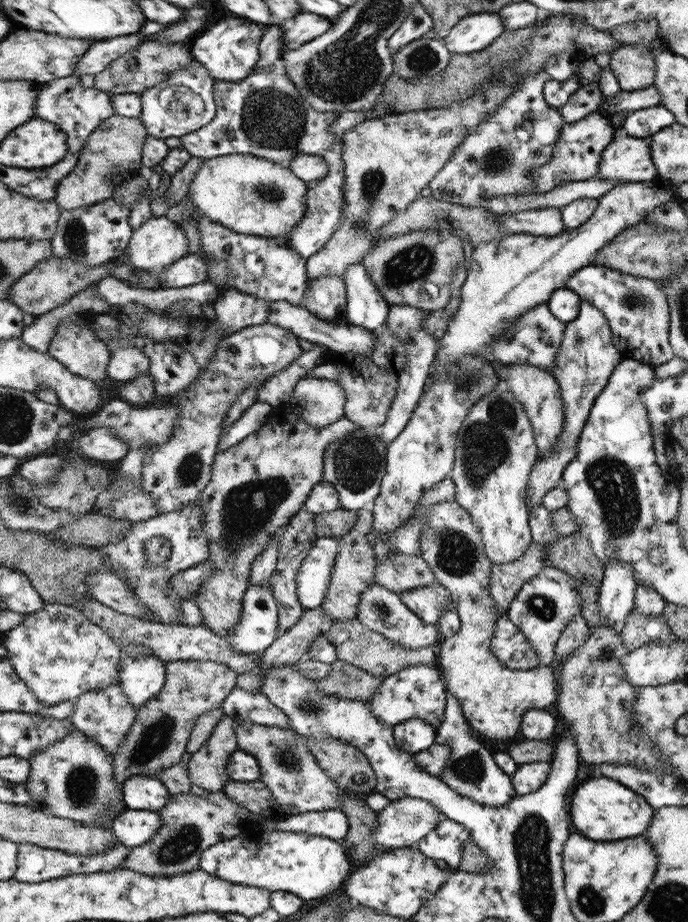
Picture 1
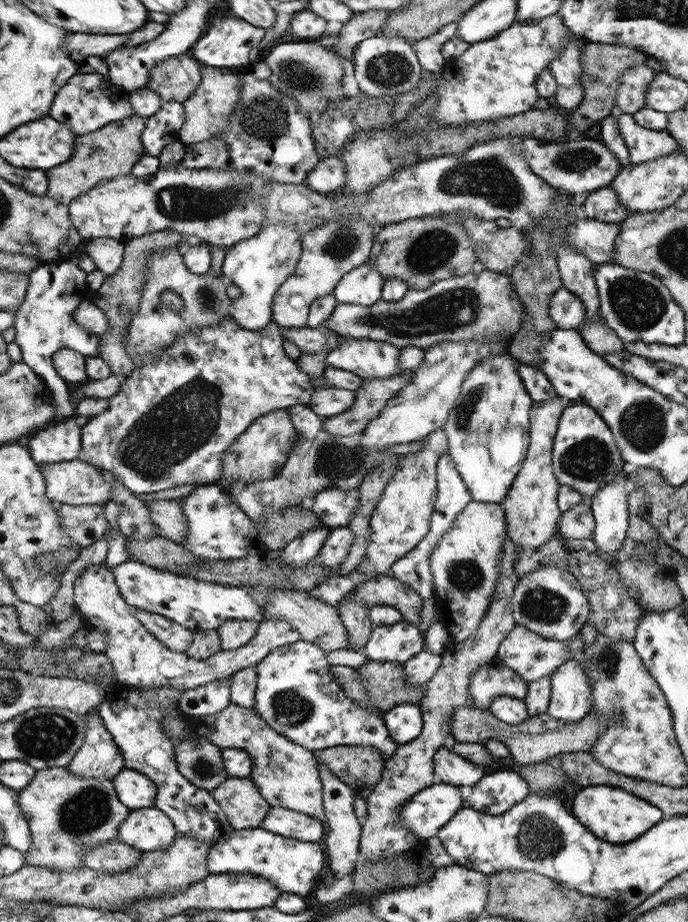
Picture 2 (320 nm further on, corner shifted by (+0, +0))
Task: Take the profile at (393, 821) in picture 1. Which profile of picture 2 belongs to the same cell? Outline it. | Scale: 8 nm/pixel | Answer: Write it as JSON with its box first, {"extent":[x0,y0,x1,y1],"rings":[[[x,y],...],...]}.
{"extent":[400,781,466,838],"rings":[[[436,781],[432,786],[423,788],[403,805],[400,822],[420,838],[437,836],[446,824],[462,808],[466,791],[459,786],[452,786]]]}

